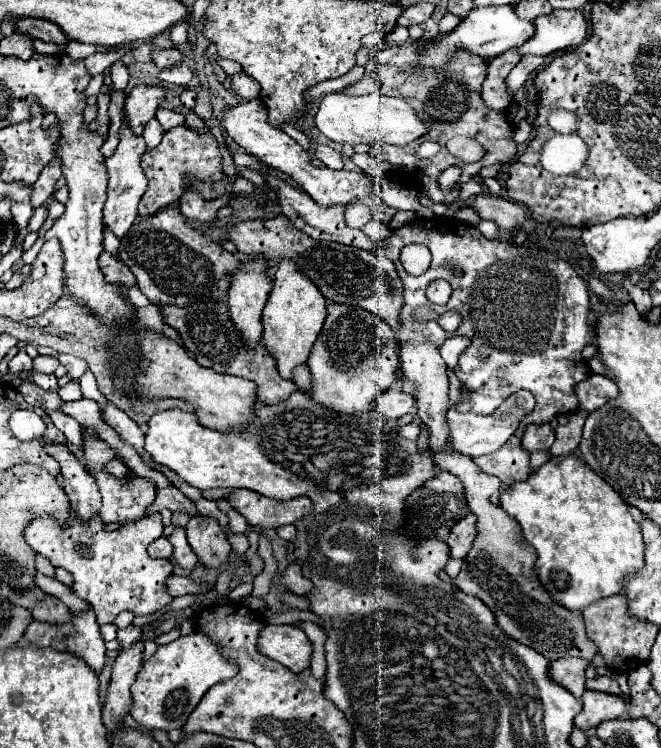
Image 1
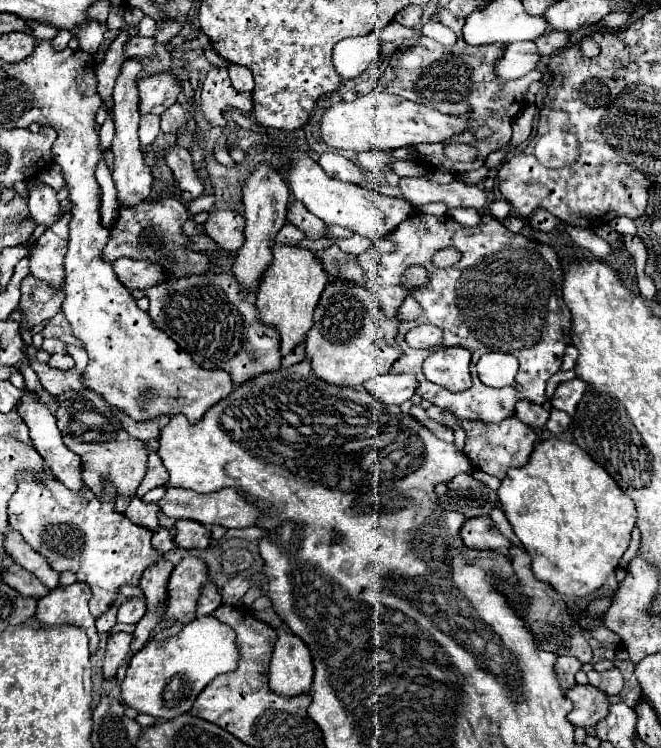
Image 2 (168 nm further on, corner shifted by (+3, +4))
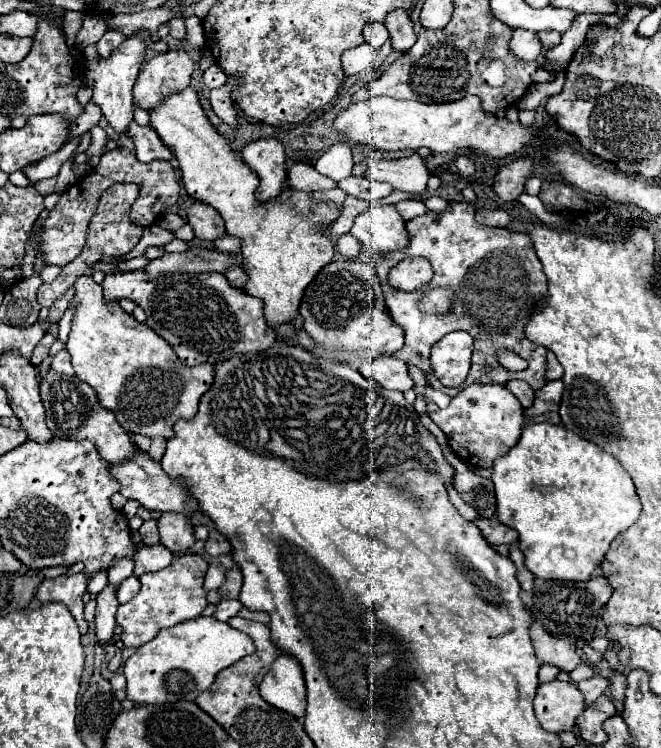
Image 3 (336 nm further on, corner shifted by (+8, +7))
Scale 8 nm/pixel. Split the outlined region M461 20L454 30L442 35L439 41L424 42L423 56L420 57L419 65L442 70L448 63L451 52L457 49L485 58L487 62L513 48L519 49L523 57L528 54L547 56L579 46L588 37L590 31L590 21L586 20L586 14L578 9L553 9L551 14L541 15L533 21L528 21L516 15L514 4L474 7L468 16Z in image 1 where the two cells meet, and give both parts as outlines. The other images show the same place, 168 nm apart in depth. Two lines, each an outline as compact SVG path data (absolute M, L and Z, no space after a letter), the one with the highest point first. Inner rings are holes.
M500 5L488 7L474 7L468 16L450 33L442 35L439 41L424 42L423 56L420 57L419 65L442 70L451 57L451 52L463 49L472 54L485 58L485 61L493 60L507 50L522 46L535 34L533 21L523 20L516 15L513 5Z
M553 9L551 14L533 19L533 24L535 27L534 36L519 46L520 55L523 57L528 54L547 56L579 46L588 37L590 31L590 21L586 20L586 14L578 9Z

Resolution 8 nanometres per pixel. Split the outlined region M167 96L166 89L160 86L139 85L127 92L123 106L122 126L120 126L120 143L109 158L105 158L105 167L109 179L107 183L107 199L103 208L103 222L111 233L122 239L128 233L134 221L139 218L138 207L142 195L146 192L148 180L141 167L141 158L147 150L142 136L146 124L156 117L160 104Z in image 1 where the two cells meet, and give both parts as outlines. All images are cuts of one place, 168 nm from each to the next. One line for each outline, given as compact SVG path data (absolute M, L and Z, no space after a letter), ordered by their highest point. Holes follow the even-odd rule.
M139 85L127 92L123 106L123 117L133 134L143 134L146 124L156 117L160 104L167 96L166 89L160 86Z
M122 119L120 126L120 143L114 153L109 158L105 158L105 167L109 179L107 183L107 199L103 208L103 222L105 227L110 228L111 233L122 239L128 233L134 221L139 218L138 207L142 195L146 192L148 180L141 167L141 158L147 150L145 140L142 135L133 134L126 119Z

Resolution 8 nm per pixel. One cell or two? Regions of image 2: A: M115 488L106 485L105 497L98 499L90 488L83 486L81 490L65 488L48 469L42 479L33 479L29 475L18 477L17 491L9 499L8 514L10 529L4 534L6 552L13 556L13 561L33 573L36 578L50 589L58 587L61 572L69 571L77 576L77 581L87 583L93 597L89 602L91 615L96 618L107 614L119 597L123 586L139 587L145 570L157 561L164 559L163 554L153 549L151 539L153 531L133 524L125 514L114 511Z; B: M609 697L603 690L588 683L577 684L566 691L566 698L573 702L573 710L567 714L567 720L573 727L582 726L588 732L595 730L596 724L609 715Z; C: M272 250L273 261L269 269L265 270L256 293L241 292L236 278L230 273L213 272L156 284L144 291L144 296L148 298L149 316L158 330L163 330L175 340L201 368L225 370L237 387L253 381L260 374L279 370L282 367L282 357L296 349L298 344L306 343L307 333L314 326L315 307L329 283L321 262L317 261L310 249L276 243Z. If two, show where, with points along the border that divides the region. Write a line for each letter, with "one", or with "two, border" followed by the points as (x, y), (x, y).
A: two, border (10, 528), (12, 527), (52, 567), (60, 572)
B: one
C: two, border (256, 293), (254, 303), (258, 318), (278, 334), (279, 352), (282, 356)

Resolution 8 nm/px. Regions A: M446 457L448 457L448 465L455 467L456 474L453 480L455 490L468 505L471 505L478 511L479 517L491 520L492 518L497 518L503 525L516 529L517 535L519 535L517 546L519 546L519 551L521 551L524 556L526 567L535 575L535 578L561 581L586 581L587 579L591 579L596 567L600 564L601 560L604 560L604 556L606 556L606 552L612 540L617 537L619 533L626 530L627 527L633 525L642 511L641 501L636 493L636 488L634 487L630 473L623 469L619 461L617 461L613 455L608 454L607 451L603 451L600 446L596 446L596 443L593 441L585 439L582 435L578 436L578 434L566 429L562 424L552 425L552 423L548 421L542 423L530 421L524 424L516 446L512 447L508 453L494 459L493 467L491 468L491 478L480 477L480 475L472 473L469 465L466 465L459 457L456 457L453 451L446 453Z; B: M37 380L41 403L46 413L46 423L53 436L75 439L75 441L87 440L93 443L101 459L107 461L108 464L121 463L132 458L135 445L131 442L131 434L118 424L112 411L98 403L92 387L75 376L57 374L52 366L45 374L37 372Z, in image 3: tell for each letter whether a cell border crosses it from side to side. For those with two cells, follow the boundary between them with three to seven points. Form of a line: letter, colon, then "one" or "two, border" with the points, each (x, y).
A: two, border (491, 478), (496, 499), (496, 517)
B: one

